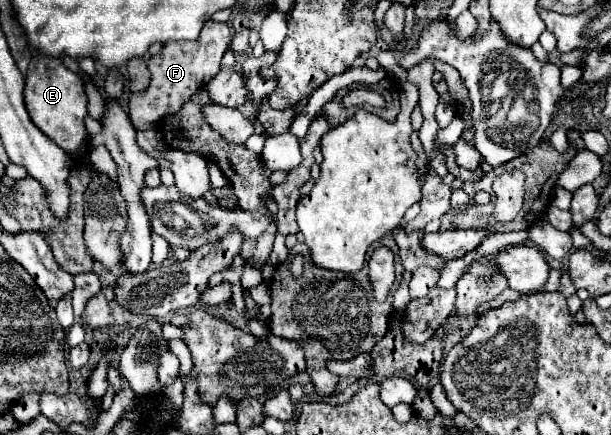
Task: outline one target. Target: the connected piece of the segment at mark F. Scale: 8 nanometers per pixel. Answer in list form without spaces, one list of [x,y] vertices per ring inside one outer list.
[[[207,21],[197,41],[169,41],[163,45],[161,53],[149,59],[149,71],[151,71],[151,83],[145,91],[139,91],[131,97],[131,109],[129,117],[137,131],[149,129],[149,125],[155,125],[161,117],[177,113],[191,95],[207,85],[221,69],[221,57],[227,51],[231,43],[231,29],[227,23],[215,23]]]

